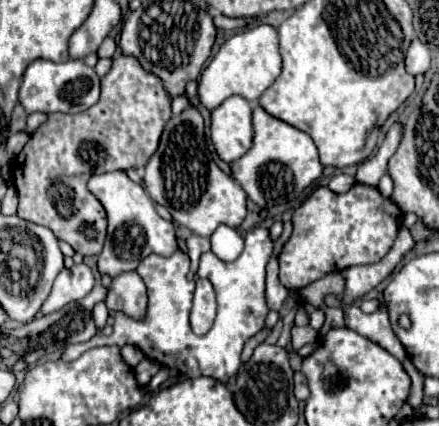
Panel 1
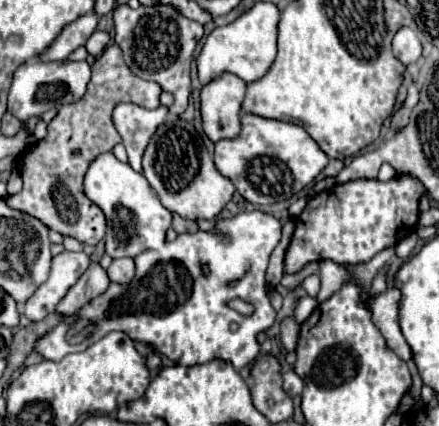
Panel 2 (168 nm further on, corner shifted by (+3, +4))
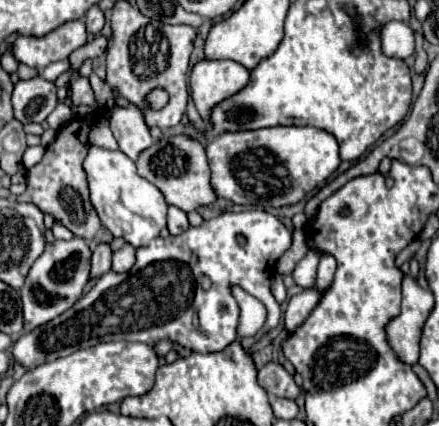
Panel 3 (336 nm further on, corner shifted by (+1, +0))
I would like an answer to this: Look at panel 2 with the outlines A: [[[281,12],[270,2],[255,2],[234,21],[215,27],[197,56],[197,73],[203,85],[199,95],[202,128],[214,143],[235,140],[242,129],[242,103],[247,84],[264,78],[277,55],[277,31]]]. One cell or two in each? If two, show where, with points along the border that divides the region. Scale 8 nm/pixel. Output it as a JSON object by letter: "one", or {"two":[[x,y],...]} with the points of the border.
{"A":{"two":[[203,85],[217,78],[222,73],[229,72],[240,78],[246,85]]}}

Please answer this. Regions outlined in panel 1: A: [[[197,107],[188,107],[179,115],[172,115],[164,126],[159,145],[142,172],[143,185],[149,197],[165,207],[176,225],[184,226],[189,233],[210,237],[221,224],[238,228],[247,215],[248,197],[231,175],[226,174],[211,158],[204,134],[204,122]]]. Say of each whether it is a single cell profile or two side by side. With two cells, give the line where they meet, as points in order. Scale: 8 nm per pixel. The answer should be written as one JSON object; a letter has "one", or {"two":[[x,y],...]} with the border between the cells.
{"A":"one"}

